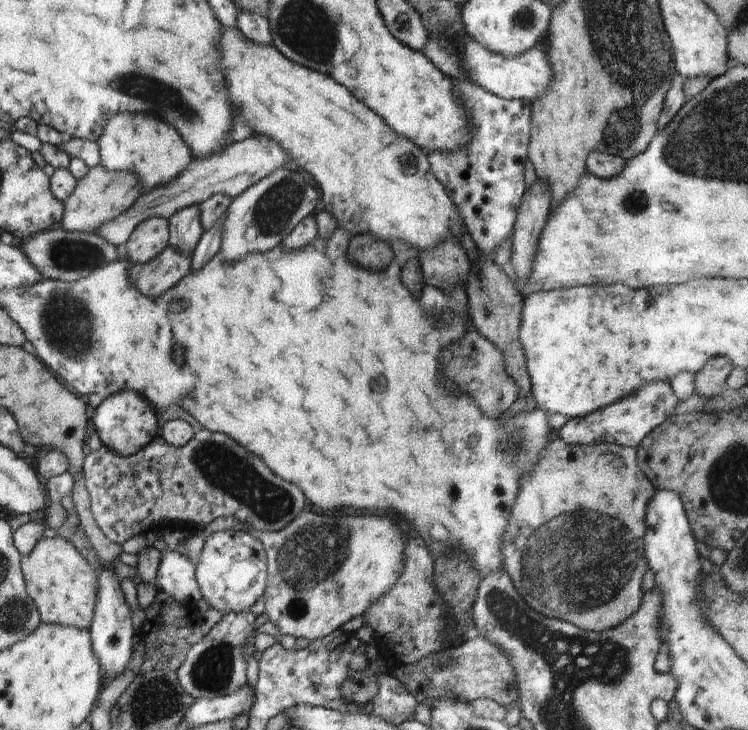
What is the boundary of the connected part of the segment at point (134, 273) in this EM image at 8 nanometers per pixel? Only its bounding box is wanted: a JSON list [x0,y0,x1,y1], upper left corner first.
[129,245,192,300]

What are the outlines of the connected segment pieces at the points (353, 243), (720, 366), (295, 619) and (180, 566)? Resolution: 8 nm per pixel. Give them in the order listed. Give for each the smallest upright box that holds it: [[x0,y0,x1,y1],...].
[[348,233,394,271],[694,355,732,397],[249,510,408,641],[154,549,202,604]]

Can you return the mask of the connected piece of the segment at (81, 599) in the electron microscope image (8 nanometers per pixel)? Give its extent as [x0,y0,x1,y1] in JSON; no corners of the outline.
[22,535,96,630]

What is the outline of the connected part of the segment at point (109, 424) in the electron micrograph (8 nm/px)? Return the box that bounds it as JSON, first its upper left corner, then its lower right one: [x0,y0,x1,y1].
[90,390,158,456]

